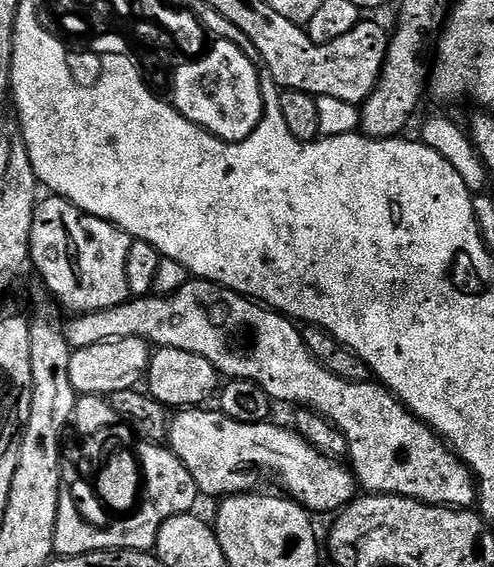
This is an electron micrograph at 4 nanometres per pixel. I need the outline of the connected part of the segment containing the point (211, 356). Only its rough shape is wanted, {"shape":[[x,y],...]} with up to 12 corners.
{"shape":[[213,281],[74,316],[72,350],[203,355],[347,439],[366,494],[477,505],[384,385],[339,379],[290,318]]}

